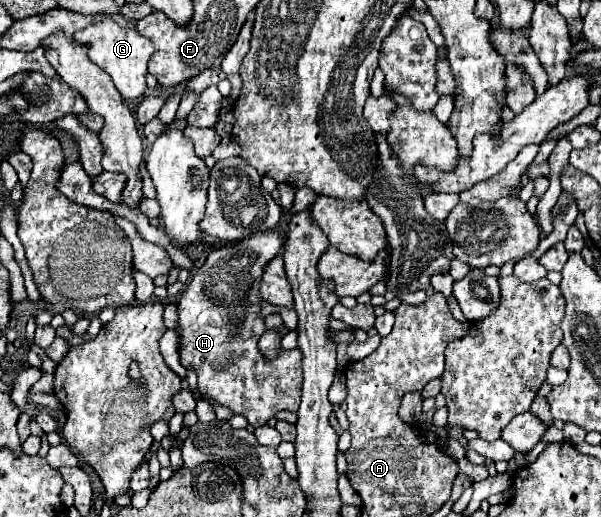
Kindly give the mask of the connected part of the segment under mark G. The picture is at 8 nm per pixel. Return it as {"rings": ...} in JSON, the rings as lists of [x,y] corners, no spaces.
{"rings":[[[103,20],[103,22],[95,22],[85,30],[79,30],[73,34],[73,40],[77,40],[79,44],[87,46],[87,56],[91,62],[95,62],[101,70],[105,70],[115,88],[121,92],[121,98],[125,102],[137,100],[145,94],[147,90],[147,62],[153,54],[153,44],[143,38],[137,30],[133,28],[123,28],[111,20]]]}

